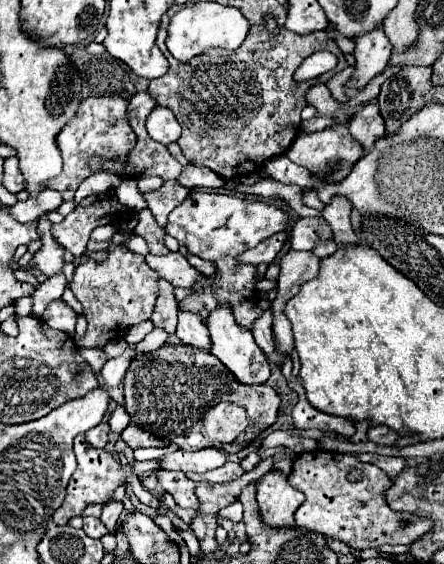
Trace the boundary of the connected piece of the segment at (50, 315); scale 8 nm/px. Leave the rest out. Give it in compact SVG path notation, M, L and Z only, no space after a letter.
M62 299L52 301L42 315L42 321L54 329L60 329L68 335L74 335L74 325L76 325L76 313L72 307L68 307Z

